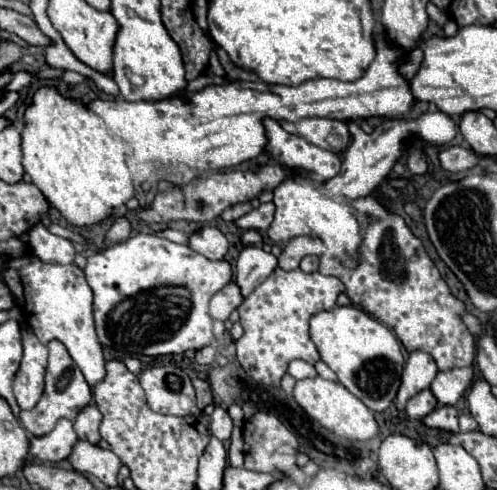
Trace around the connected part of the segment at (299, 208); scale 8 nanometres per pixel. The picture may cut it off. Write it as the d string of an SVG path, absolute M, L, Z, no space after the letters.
M285 178L275 190L273 190L273 204L275 204L275 220L271 224L269 238L277 244L285 244L295 236L321 236L329 234L337 244L345 244L347 248L341 254L341 260L345 266L355 268L357 266L357 248L361 242L359 236L359 222L353 216L351 206L347 206L345 200L329 198L321 190L317 190L309 180L303 178Z

